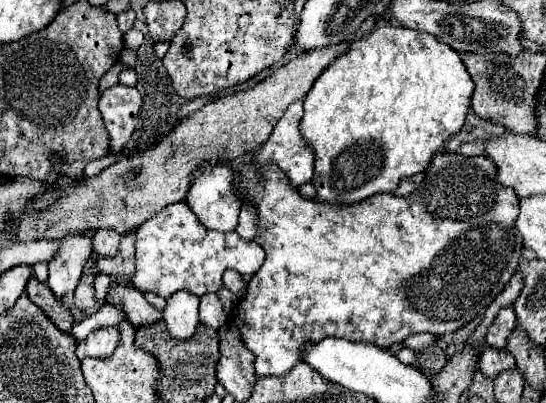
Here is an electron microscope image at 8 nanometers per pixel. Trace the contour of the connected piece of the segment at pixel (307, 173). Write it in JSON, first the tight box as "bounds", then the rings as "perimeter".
{"bounds":[255,100,315,188],"perimeter":[[[297,100],[289,106],[289,110],[285,112],[285,116],[277,122],[273,134],[269,136],[269,140],[261,146],[261,150],[255,154],[257,158],[257,164],[277,164],[285,174],[289,174],[289,180],[295,188],[299,188],[301,184],[309,182],[313,178],[313,162],[315,162],[315,154],[313,154],[313,148],[307,146],[305,138],[301,136],[299,132],[299,122],[303,118],[303,100]]]}

